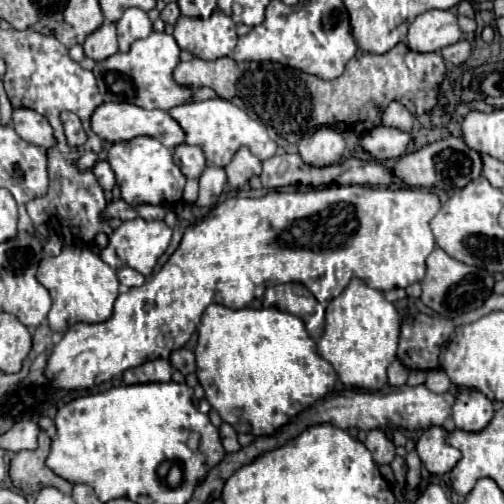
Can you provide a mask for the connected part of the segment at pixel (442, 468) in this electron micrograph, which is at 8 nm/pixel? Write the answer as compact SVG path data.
M432 426L432 428L424 430L424 434L420 436L420 440L416 444L416 452L418 452L420 460L426 464L428 472L432 472L432 474L450 472L462 456L456 448L452 448L446 442L446 438L448 438L448 432L444 428Z

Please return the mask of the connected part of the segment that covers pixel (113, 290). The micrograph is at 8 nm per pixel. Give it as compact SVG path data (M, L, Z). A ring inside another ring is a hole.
M66 246L58 256L42 258L36 278L52 296L52 308L48 312L52 332L64 334L78 322L104 322L112 316L112 304L118 298L118 276L90 248Z

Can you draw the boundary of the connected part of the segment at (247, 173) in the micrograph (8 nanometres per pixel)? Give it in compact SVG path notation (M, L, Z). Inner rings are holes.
M238 148L236 154L232 156L230 164L224 168L228 186L242 188L252 176L260 174L260 166L262 166L262 162L248 148Z

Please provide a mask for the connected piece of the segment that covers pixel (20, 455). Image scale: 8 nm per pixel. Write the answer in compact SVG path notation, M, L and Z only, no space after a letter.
M46 432L38 434L38 448L36 450L20 450L10 460L10 478L12 484L26 492L40 492L46 486L54 486L64 494L72 492L72 484L60 476L56 476L44 462L50 450L50 436Z

